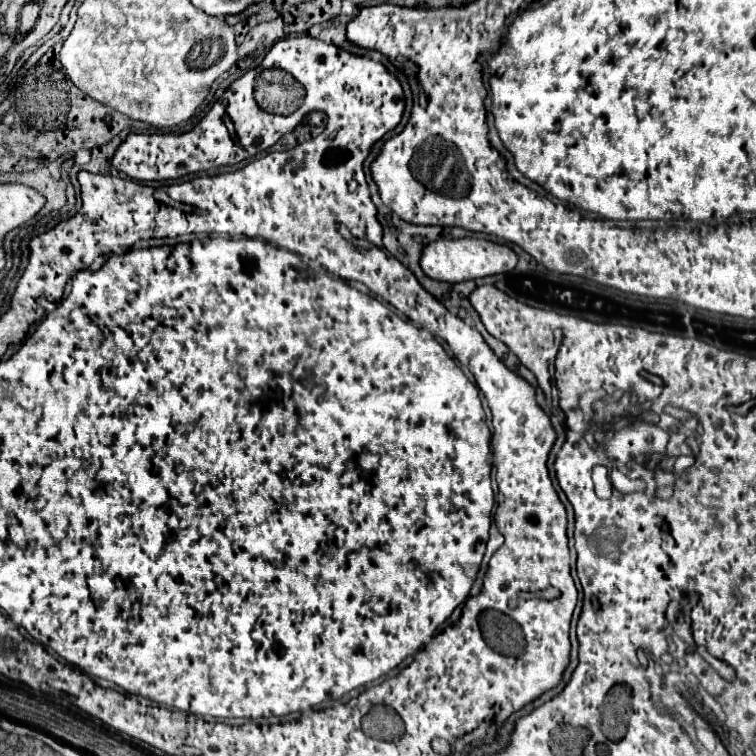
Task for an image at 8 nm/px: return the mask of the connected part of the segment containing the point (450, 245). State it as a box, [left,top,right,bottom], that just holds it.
[420,239,518,283]

